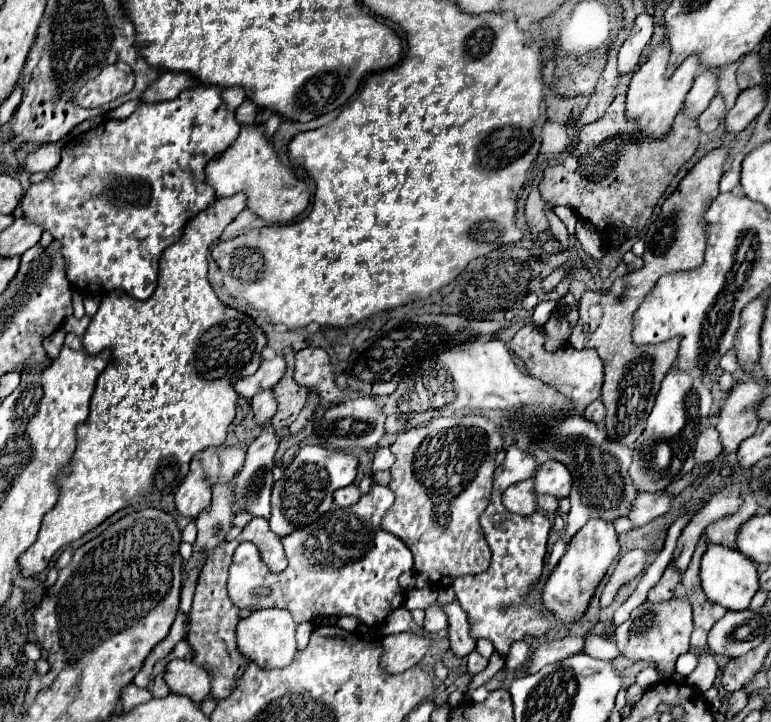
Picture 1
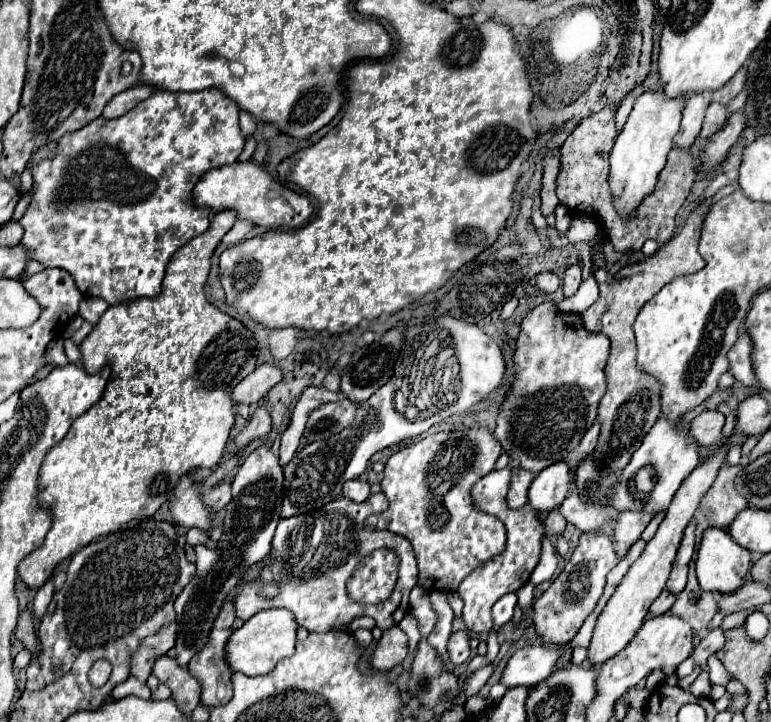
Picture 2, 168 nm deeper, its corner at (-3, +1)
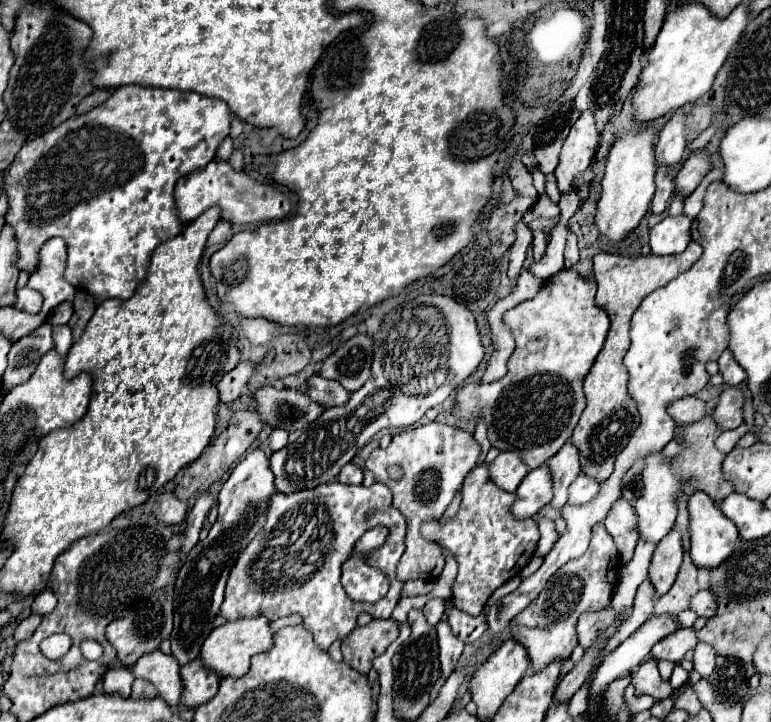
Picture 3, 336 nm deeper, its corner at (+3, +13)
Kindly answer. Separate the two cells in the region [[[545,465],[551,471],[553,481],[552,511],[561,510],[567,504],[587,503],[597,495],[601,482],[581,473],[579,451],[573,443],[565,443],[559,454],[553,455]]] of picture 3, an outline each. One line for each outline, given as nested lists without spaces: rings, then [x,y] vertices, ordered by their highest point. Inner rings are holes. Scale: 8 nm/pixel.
[[[571,442],[565,443],[559,454],[553,455],[545,463],[551,471],[553,481],[553,498],[550,501],[552,511],[561,510],[567,505],[568,489],[576,477],[581,475],[578,448]]]
[[[581,473],[568,489],[567,504],[581,505],[587,503],[587,501],[591,501],[597,495],[600,485],[601,482]]]

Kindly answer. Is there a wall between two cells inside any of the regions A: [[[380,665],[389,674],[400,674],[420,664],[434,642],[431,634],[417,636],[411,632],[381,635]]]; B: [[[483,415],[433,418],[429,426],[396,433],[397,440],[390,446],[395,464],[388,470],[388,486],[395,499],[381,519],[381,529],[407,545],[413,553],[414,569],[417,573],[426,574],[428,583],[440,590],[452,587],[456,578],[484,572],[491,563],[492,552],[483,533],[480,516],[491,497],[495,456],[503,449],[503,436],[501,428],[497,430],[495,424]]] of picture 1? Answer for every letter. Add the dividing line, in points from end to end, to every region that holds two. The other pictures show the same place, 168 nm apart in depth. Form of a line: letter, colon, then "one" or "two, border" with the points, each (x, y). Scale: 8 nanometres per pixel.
A: one
B: one

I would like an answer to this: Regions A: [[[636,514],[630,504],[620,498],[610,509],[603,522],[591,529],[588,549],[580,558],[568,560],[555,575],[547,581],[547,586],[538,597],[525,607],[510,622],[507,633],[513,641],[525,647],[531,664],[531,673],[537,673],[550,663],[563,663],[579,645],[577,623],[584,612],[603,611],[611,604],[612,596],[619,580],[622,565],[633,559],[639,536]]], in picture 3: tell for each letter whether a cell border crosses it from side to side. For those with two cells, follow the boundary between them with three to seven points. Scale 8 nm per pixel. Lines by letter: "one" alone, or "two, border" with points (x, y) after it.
A: two, border (603, 522), (602, 524), (617, 548), (622, 564)

